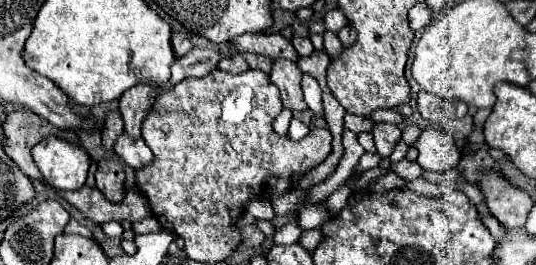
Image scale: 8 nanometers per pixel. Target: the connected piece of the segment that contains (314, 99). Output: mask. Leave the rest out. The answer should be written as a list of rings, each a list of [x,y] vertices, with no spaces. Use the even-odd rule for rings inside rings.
[[[304,74],[302,78],[302,90],[304,90],[304,98],[306,98],[306,104],[308,108],[322,116],[322,100],[320,100],[320,86],[318,86],[318,80],[310,74]]]

